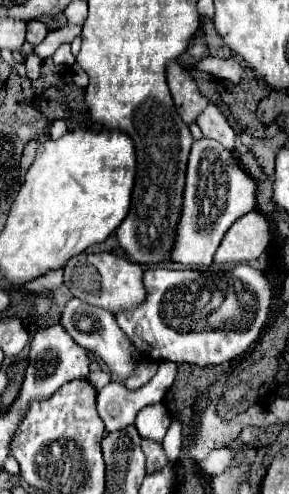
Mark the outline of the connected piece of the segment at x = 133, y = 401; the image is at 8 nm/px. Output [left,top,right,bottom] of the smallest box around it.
[97,361,177,433]

